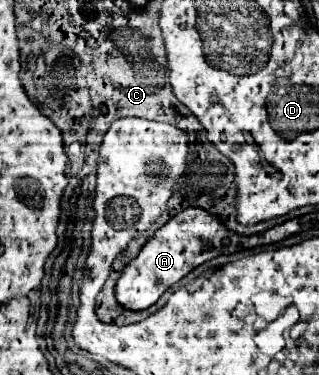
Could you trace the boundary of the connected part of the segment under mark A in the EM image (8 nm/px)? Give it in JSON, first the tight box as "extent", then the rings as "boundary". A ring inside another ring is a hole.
{"extent":[115,207,287,311],"boundary":[[[187,207],[185,211],[177,213],[169,223],[165,223],[159,231],[153,233],[153,237],[145,243],[145,247],[139,251],[139,255],[123,269],[123,273],[115,285],[117,301],[131,311],[147,309],[171,285],[175,285],[179,279],[183,279],[197,265],[201,265],[217,255],[223,255],[223,253],[235,253],[239,249],[267,245],[267,243],[275,243],[275,241],[287,237],[287,229],[281,231],[279,227],[269,229],[265,235],[251,235],[251,237],[243,237],[237,233],[233,235],[225,227],[225,223],[219,219],[221,217],[217,217],[205,209],[199,209],[199,207]]]}

